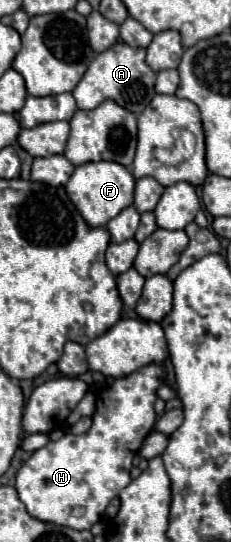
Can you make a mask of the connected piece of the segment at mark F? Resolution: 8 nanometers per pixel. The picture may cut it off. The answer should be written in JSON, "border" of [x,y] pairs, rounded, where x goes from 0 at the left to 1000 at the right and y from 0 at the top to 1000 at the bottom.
{"border":[[[494,297],[364,301],[364,304],[320,312],[303,334],[286,338],[286,356],[381,415],[459,419],[485,400],[502,400],[528,386],[571,378],[580,327],[537,304],[494,301]]]}

